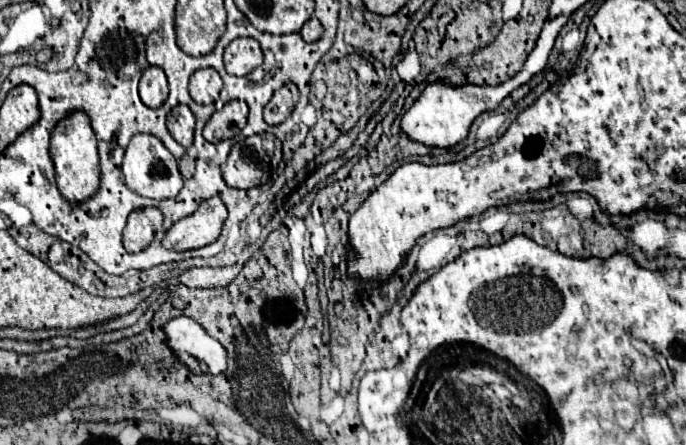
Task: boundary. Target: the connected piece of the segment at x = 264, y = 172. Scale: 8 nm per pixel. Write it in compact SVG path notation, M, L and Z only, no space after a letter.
M259 136L245 138L231 148L227 162L221 166L223 180L231 188L255 188L269 180L273 170L269 160L269 154L261 148Z

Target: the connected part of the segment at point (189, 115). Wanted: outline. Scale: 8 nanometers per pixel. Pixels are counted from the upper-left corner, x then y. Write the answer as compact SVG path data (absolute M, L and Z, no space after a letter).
M185 104L175 106L167 114L167 130L169 130L169 134L185 148L189 148L193 144L193 128L195 128L195 116Z

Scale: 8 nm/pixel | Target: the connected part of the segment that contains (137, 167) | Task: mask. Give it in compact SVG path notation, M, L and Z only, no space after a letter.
M135 134L131 138L125 150L125 158L123 158L123 176L129 190L133 190L139 196L153 198L153 200L173 198L183 188L183 176L179 174L177 160L163 146L163 142L151 134Z

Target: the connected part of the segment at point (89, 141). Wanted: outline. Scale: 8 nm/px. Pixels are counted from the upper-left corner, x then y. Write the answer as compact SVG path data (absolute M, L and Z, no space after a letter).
M73 112L63 118L53 134L51 134L51 158L55 162L55 180L61 196L75 208L81 202L89 200L101 182L101 168L99 168L99 154L97 154L97 140L85 112Z

